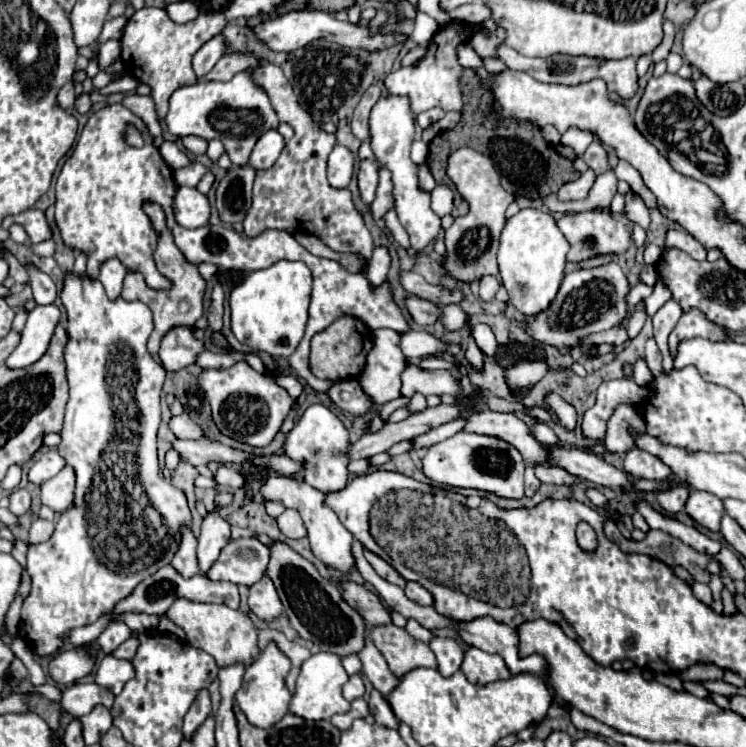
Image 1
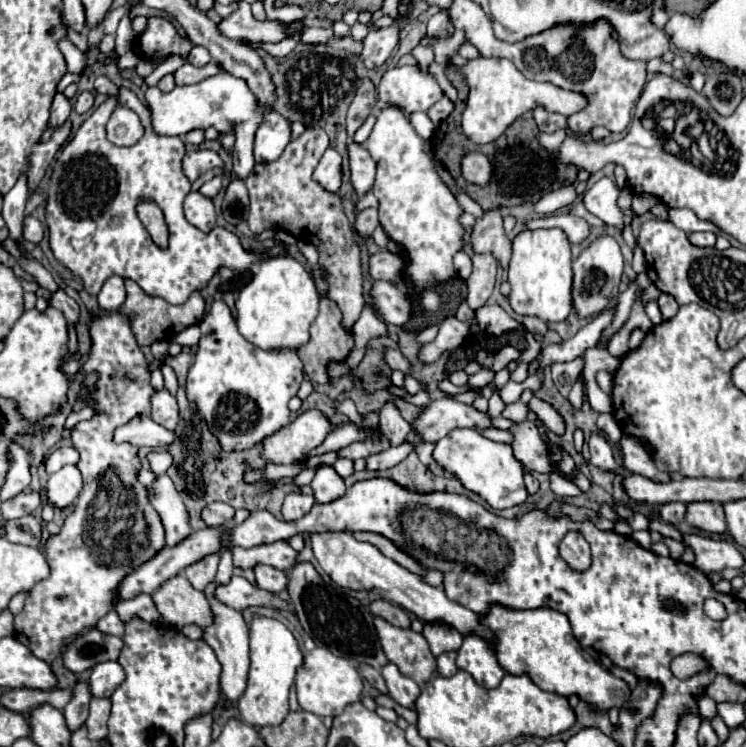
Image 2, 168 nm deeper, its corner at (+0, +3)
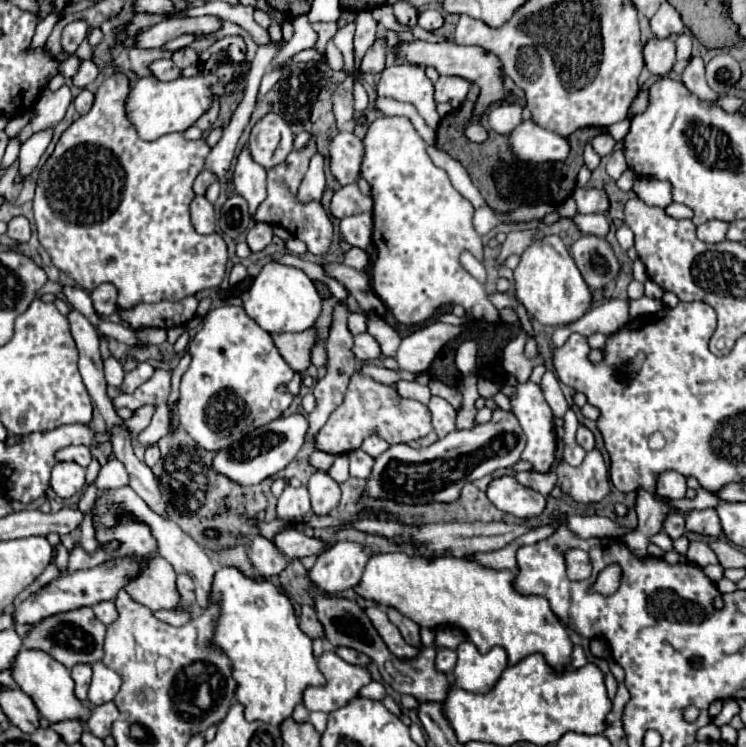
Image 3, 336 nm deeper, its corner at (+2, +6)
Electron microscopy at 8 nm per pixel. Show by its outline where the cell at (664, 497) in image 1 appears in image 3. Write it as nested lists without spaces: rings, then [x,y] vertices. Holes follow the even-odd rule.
[[[668,514],[666,520],[664,520],[664,532],[666,532],[672,540],[684,536],[684,532],[686,532],[686,530],[684,530],[684,516],[680,516],[680,514]]]

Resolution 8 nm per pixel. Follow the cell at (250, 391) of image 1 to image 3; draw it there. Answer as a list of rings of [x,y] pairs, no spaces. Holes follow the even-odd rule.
[[[220,306],[210,310],[202,320],[200,330],[188,344],[188,352],[192,356],[192,362],[180,382],[178,418],[190,438],[194,438],[194,442],[198,442],[198,446],[202,446],[204,450],[222,450],[244,438],[248,432],[270,424],[272,420],[282,416],[282,412],[294,398],[290,392],[278,390],[292,380],[294,370],[278,354],[270,334],[262,330],[240,306]]]

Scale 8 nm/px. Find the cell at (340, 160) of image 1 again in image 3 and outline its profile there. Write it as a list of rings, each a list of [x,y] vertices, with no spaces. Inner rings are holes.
[[[314,154],[310,158],[308,172],[298,188],[298,200],[300,202],[312,202],[320,200],[326,188],[326,178],[324,178],[324,158],[320,154]]]

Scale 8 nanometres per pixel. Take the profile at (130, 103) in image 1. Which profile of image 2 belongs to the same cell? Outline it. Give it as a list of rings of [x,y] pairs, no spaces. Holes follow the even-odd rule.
[[[96,77],[94,87],[96,87],[96,93],[104,93],[104,95],[108,95],[108,97],[118,97],[118,91],[120,91],[120,89],[118,89],[110,79],[106,79],[106,77]]]

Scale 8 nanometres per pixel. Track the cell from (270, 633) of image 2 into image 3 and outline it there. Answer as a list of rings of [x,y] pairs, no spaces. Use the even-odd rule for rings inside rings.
[[[222,566],[214,572],[212,590],[208,598],[210,606],[218,606],[220,614],[214,624],[214,634],[210,646],[222,650],[232,662],[232,674],[238,682],[236,700],[244,704],[244,714],[250,722],[260,720],[272,726],[280,726],[286,718],[292,716],[294,708],[302,702],[302,694],[308,686],[324,686],[326,678],[316,666],[312,656],[312,640],[300,630],[298,618],[292,606],[290,596],[280,586],[278,580],[272,578],[250,578],[242,570],[234,566]]]

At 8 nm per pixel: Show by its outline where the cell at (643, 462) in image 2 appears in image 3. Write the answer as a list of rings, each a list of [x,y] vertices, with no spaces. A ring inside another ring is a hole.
[[[662,472],[658,476],[658,486],[656,486],[658,494],[678,500],[686,496],[686,478],[678,472]]]

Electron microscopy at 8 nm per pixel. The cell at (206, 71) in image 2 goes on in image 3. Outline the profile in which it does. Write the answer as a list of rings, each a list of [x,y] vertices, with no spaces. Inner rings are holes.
[[[154,60],[150,64],[150,72],[158,80],[174,80],[180,76],[180,70],[176,68],[176,64],[172,60]]]

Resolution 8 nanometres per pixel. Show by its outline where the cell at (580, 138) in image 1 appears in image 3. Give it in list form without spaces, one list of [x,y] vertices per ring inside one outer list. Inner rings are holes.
[[[626,118],[626,120],[622,120],[622,122],[614,124],[614,126],[610,126],[610,128],[608,128],[608,134],[610,134],[616,142],[624,142],[628,130],[630,130],[630,118]]]

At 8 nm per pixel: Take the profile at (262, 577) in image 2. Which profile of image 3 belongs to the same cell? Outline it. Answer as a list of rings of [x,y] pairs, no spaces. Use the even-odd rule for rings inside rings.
[[[260,534],[250,542],[250,560],[262,576],[278,576],[288,564],[288,558],[274,546],[274,542]]]

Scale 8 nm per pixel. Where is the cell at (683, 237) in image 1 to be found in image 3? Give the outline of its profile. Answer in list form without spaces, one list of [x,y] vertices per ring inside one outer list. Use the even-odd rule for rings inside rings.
[[[710,220],[710,222],[698,226],[698,238],[704,240],[704,242],[708,242],[708,244],[722,242],[722,240],[726,240],[728,226],[730,226],[728,222],[722,222],[722,220]]]

